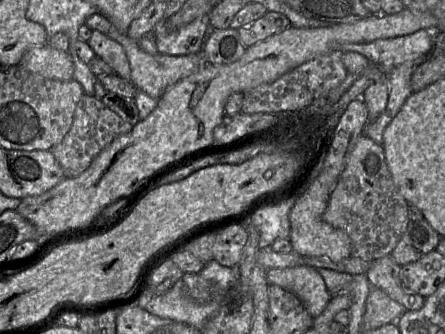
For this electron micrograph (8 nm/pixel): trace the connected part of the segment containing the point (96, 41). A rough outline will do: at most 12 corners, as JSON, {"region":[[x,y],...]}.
{"region":[[93,30],[88,44],[115,74],[131,81],[120,43]]}

